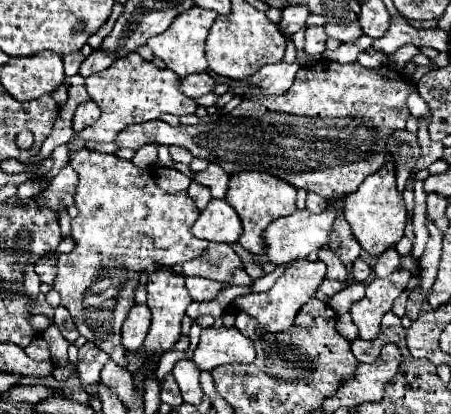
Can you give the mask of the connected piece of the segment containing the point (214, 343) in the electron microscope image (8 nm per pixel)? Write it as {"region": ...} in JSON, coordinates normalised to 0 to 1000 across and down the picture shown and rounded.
{"region":[[[455,792],[428,850],[441,894],[472,894],[508,874],[561,874],[565,841],[525,792]]]}

